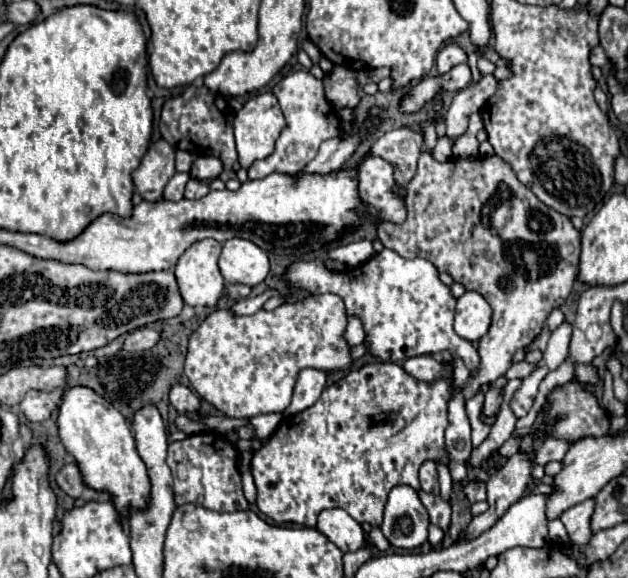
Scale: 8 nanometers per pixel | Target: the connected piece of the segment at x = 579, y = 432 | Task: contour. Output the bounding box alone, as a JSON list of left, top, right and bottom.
[546,383,610,443]

